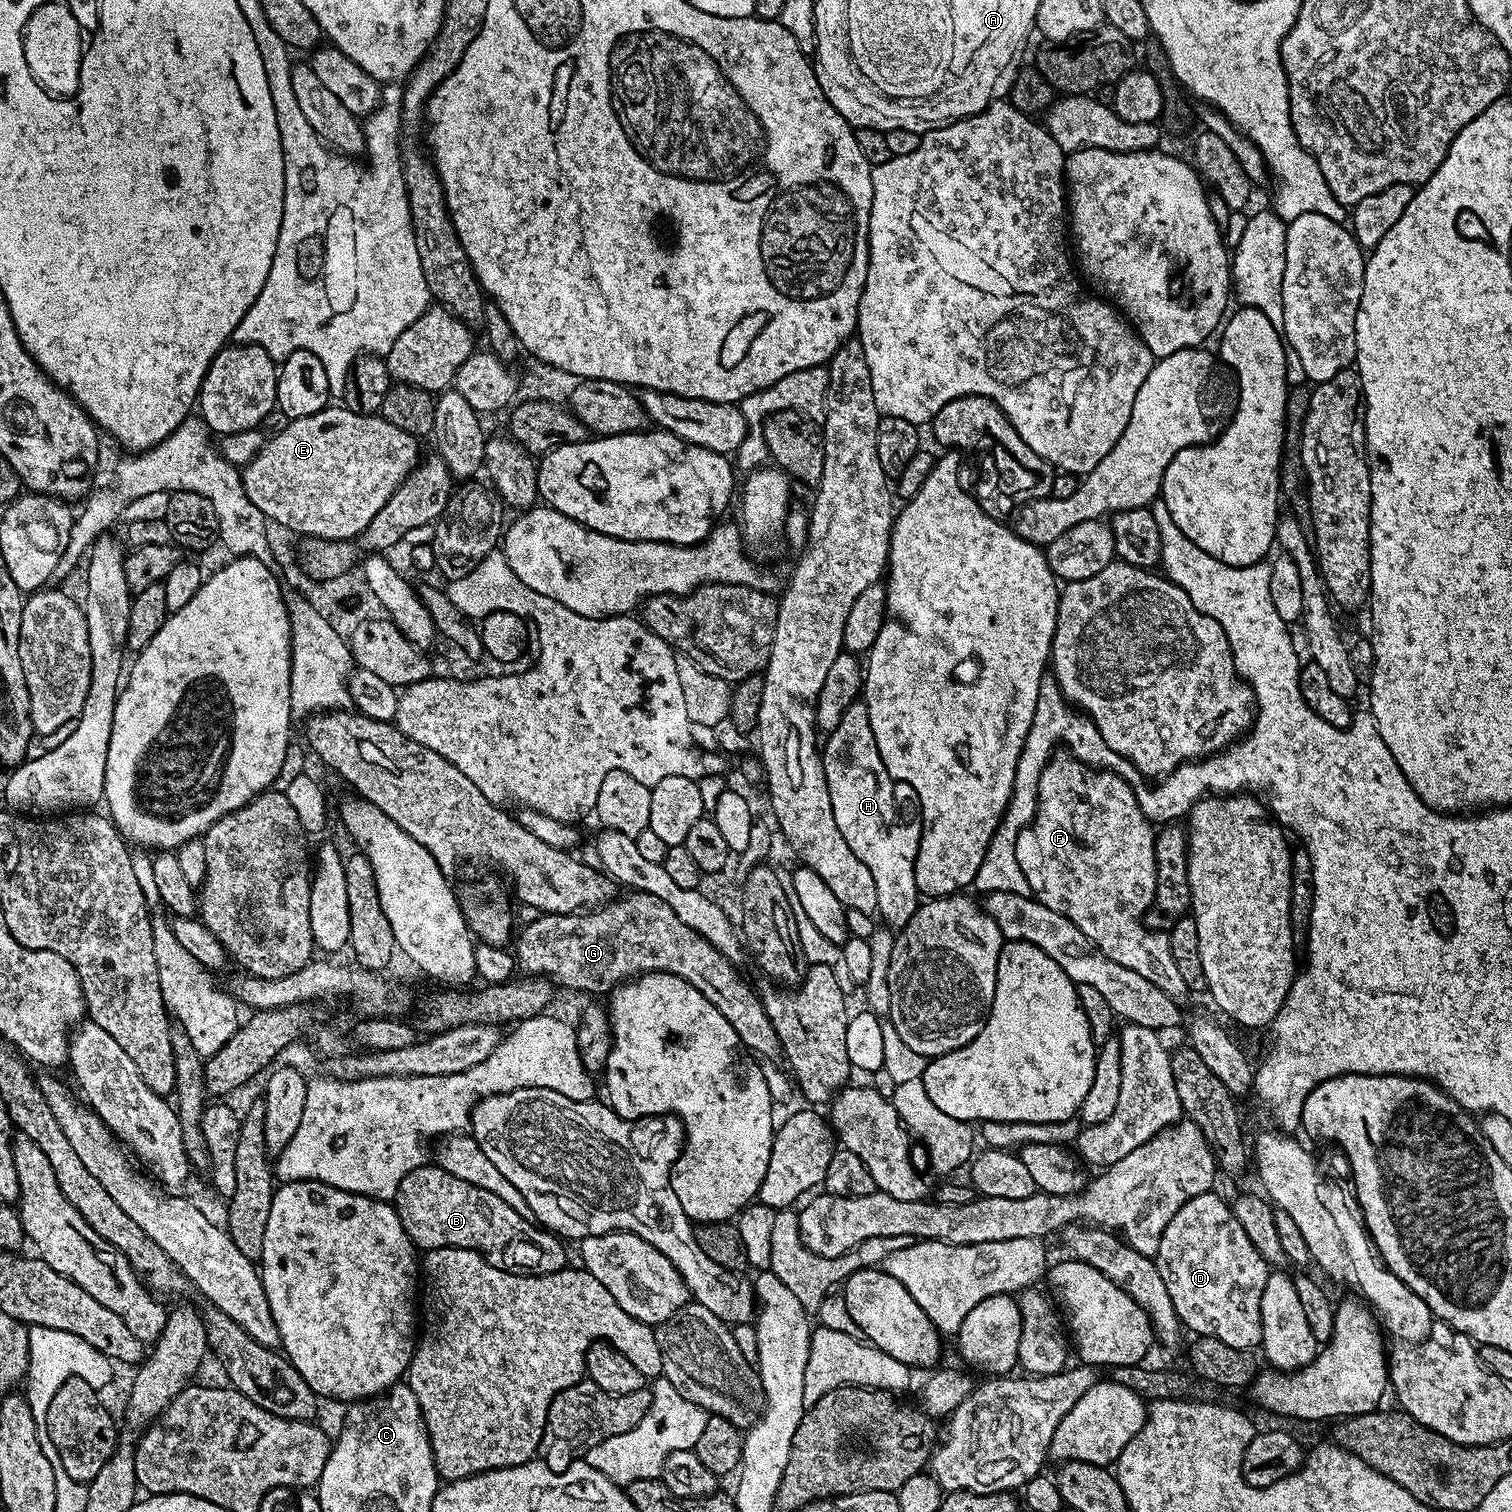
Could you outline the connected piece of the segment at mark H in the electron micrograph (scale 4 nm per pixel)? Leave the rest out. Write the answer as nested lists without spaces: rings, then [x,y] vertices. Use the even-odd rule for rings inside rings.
[[[863,702],[851,704],[842,722],[827,733],[825,740],[828,741],[823,741],[822,759],[834,822],[838,822],[838,830],[846,838],[846,846],[854,850],[858,862],[874,877],[874,890],[878,893],[876,912],[884,919],[881,921],[893,930],[904,928],[922,903],[914,878],[920,833],[908,832],[907,826],[900,824],[896,813],[897,785],[886,770],[886,762],[882,762],[882,754],[878,754],[867,706]]]

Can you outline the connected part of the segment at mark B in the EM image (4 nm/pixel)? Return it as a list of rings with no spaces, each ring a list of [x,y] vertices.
[[[425,1162],[421,1168],[410,1170],[406,1178],[402,1178],[394,1207],[406,1234],[417,1249],[469,1248],[479,1252],[494,1267],[518,1272],[521,1276],[545,1276],[569,1267],[565,1241],[555,1232],[548,1231],[528,1216],[518,1214],[518,1210],[514,1210],[514,1206],[506,1206],[498,1194],[490,1194],[490,1190],[482,1190],[482,1186],[470,1186],[470,1182],[462,1182],[462,1178],[454,1178],[454,1174],[446,1174],[446,1170],[437,1168],[435,1163]]]

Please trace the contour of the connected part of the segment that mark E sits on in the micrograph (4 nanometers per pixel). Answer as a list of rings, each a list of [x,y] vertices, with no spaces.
[[[329,406],[318,414],[288,420],[285,425],[277,436],[265,439],[262,450],[242,469],[242,475],[246,496],[264,519],[282,522],[300,538],[355,541],[422,459],[417,437],[390,426],[379,414],[364,416],[347,406]]]

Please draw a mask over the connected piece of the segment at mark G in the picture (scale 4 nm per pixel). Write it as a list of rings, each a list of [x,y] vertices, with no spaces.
[[[632,890],[595,910],[569,916],[540,914],[535,918],[521,932],[519,929],[514,940],[514,955],[521,973],[543,976],[553,985],[589,994],[611,993],[613,988],[648,972],[674,974],[690,982],[706,1002],[715,1006],[753,1056],[761,1061],[781,1059],[780,1039],[757,991],[736,973],[733,961],[678,919],[662,898]]]

